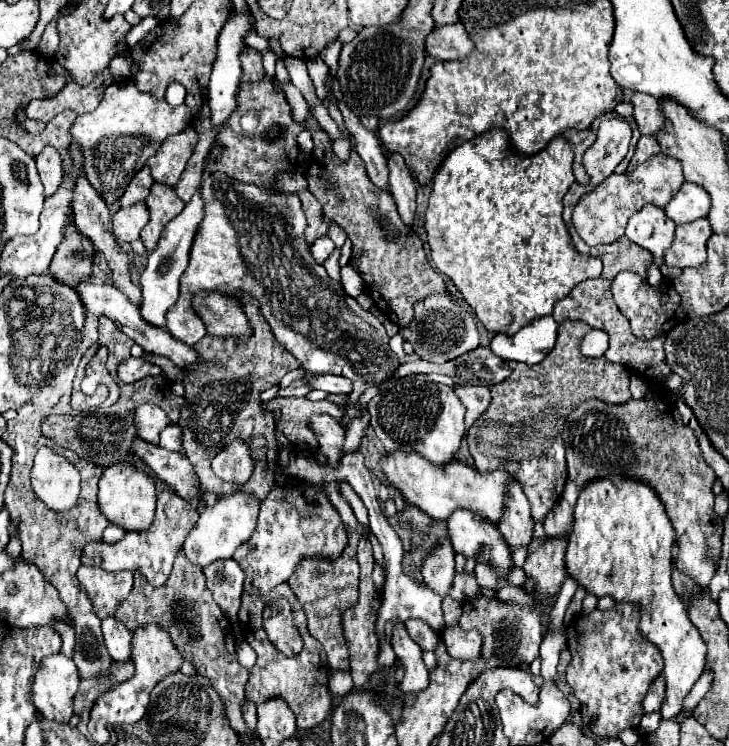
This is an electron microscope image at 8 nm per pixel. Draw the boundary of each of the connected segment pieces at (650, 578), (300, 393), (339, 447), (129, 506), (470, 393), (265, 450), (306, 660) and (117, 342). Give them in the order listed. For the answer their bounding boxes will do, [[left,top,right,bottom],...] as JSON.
[[566,477,706,719],[278,381,310,397],[312,415,344,467],[98,463,156,531],[454,385,490,427],[178,303,300,501],[238,595,332,729],[98,315,134,379]]

